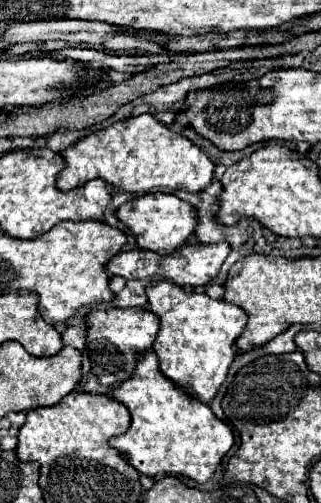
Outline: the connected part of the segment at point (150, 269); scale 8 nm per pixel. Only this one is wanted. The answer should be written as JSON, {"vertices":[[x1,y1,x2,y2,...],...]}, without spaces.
{"vertices":[[184,243,172,255,158,255,158,253,144,251,144,249,132,249,132,251,114,255,106,263,106,269,112,275,120,275,124,279,144,279,144,277,160,275,162,279,168,279,168,281,172,281,180,287,200,287,200,285,206,285,208,281,212,281,218,275,218,271,220,271,224,259,228,257,228,253,230,253,228,243,212,243,212,245]]}

